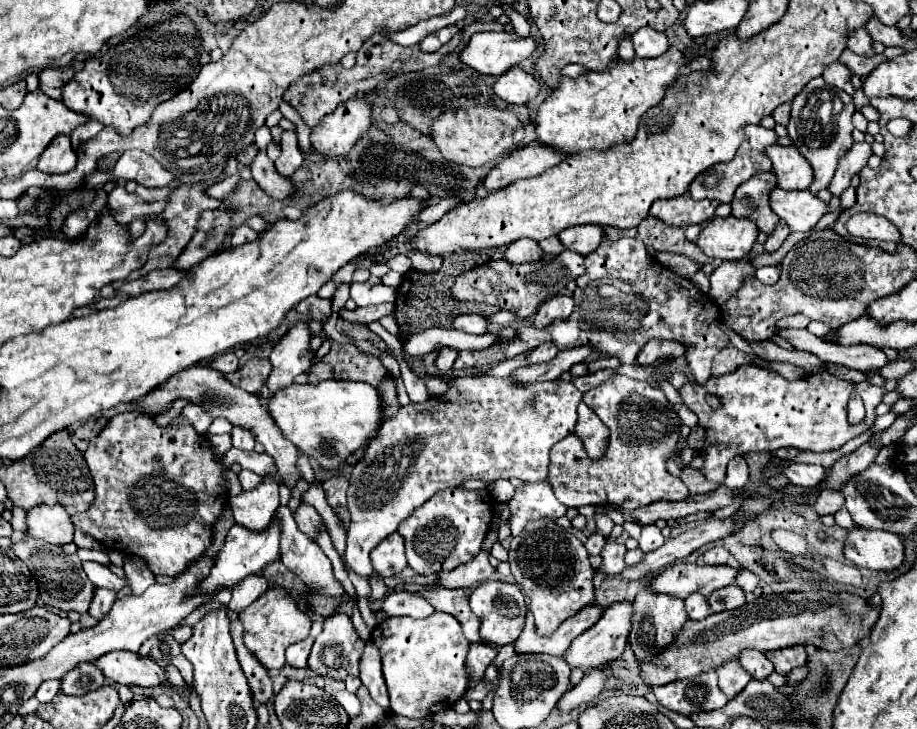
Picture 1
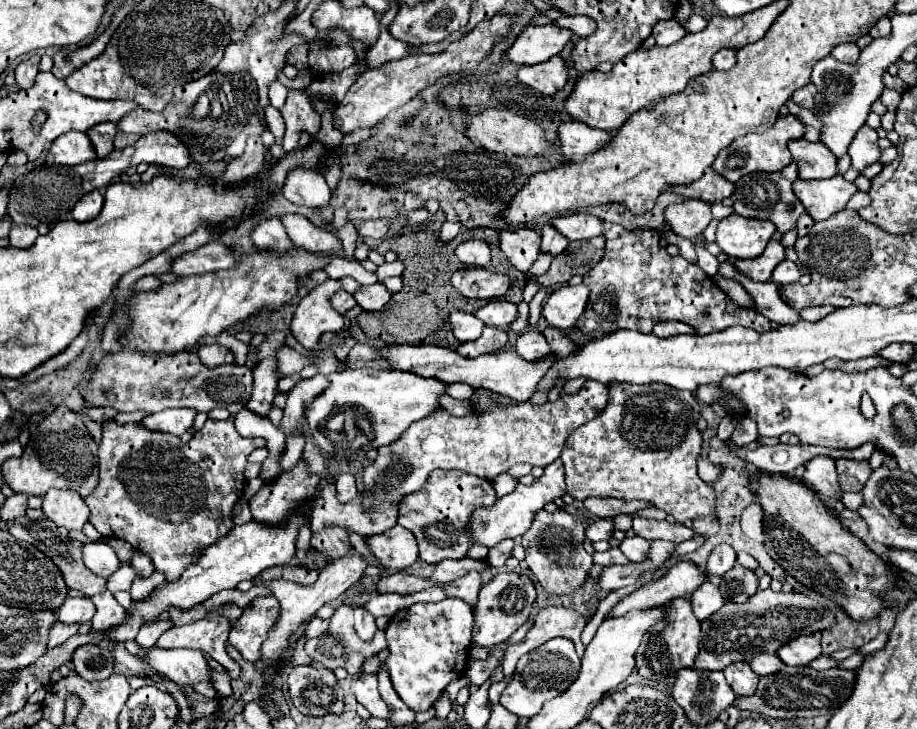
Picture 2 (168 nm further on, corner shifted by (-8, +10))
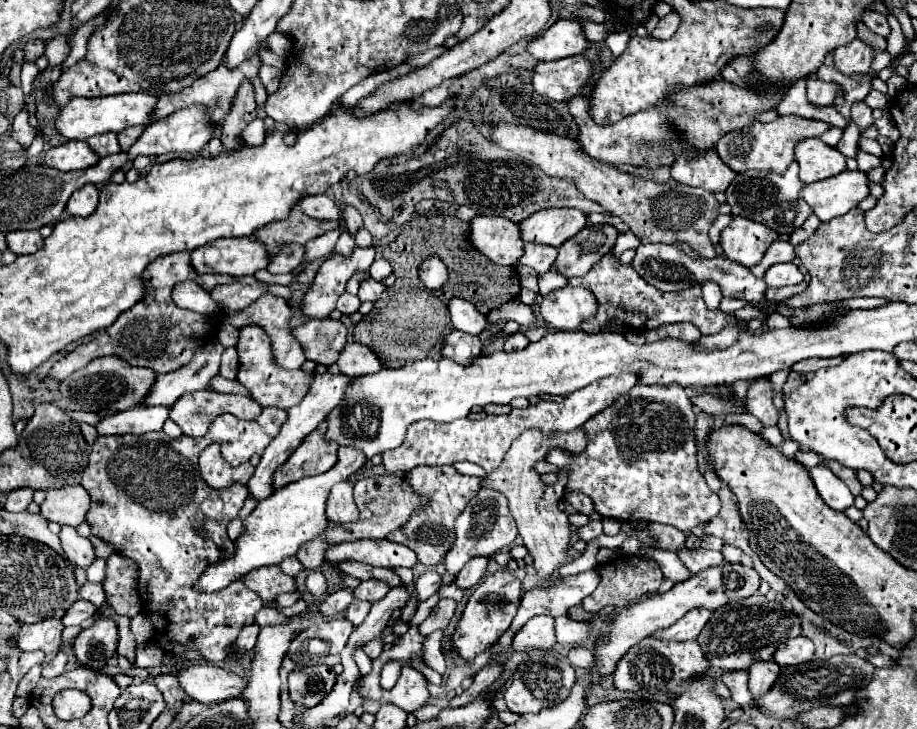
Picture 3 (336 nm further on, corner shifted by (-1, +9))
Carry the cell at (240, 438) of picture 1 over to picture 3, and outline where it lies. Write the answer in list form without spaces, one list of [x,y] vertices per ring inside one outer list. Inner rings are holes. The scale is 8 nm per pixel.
[[[264,294],[258,300],[254,300],[248,308],[240,312],[228,312],[226,320],[232,326],[242,328],[250,324],[250,316],[254,316],[254,320],[258,320],[258,326],[262,326],[268,332],[274,346],[274,356],[278,356],[278,362],[284,368],[300,368],[306,362],[300,342],[292,336],[292,310],[286,298]]]

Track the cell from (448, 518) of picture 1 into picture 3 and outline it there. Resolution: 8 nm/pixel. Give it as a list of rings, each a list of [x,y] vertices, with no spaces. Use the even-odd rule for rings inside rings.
[[[418,466],[406,474],[406,480],[410,480],[410,486],[414,486],[416,492],[428,496],[430,502],[426,504],[426,508],[418,510],[402,528],[390,532],[386,538],[414,550],[418,562],[436,566],[454,544],[454,520],[458,518],[458,514],[462,514],[462,508],[470,502],[470,498],[480,490],[480,478],[464,476],[454,466]]]

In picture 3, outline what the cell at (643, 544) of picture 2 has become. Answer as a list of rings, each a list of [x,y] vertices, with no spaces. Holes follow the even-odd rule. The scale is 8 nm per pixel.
[[[640,548],[638,556],[656,560],[656,562],[660,564],[664,576],[666,576],[668,580],[672,580],[674,584],[684,582],[684,580],[688,580],[688,578],[692,576],[692,572],[682,564],[682,560],[678,558],[678,554],[674,554],[674,552],[668,552],[668,550],[654,550],[654,548]]]

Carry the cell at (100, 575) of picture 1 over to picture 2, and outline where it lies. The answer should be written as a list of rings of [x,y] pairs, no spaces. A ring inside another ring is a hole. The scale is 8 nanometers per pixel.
[[[87,543],[83,547],[83,559],[85,565],[101,577],[111,577],[117,571],[117,567],[121,567],[119,557],[107,543]]]

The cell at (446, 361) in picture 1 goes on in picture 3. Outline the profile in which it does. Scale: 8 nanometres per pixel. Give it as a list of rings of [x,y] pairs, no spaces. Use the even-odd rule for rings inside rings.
[[[452,298],[448,308],[450,308],[452,324],[454,324],[456,330],[462,330],[462,332],[478,336],[480,332],[484,332],[488,328],[486,314],[478,312],[472,302],[462,300],[462,298]]]

